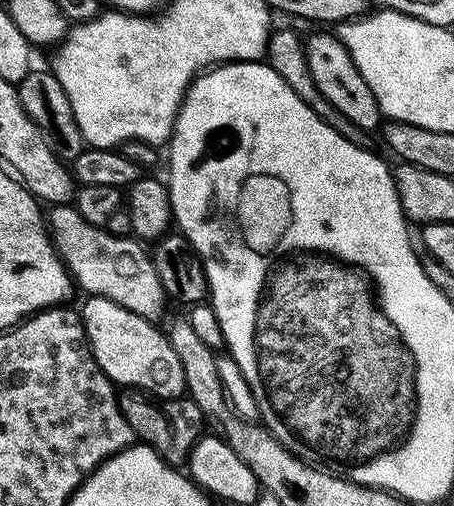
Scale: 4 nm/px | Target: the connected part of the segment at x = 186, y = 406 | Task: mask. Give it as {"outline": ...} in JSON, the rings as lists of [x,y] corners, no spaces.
{"outline":[[[126,389],[119,394],[118,400],[124,417],[128,417],[128,425],[132,425],[132,429],[137,433],[139,440],[145,446],[151,447],[164,462],[171,465],[179,462],[177,460],[178,455],[189,456],[194,446],[203,438],[208,427],[200,405],[196,405],[189,397],[153,403],[148,401],[145,391]]]}

